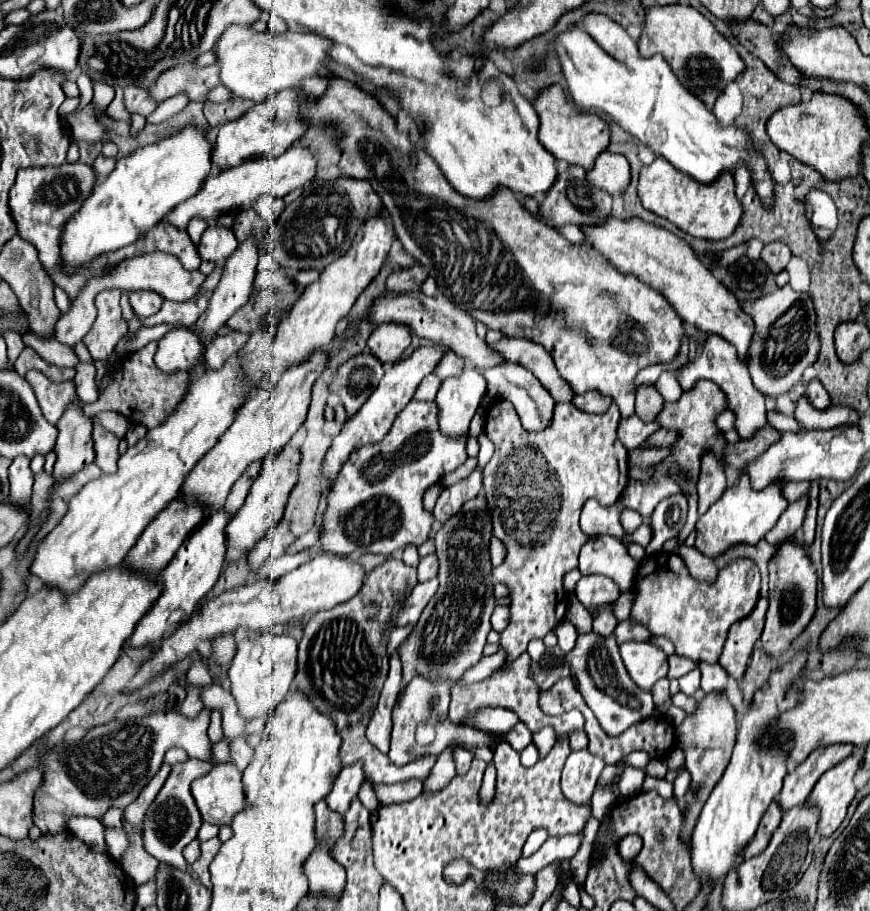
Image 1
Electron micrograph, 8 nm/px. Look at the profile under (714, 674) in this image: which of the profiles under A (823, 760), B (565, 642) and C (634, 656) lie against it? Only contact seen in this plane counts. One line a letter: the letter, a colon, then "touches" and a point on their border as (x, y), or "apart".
A: apart
B: apart
C: apart

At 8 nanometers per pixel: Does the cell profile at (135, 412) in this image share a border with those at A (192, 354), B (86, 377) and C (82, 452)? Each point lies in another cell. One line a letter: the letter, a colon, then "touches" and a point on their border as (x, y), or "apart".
A: touches (159, 368)
B: touches (93, 402)
C: touches (84, 411)

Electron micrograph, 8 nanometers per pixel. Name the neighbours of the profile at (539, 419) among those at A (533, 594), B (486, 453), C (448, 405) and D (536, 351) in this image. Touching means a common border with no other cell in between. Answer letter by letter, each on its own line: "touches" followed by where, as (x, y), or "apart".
A: touches (520, 419)
B: apart
C: touches (486, 382)
D: touches (536, 378)

